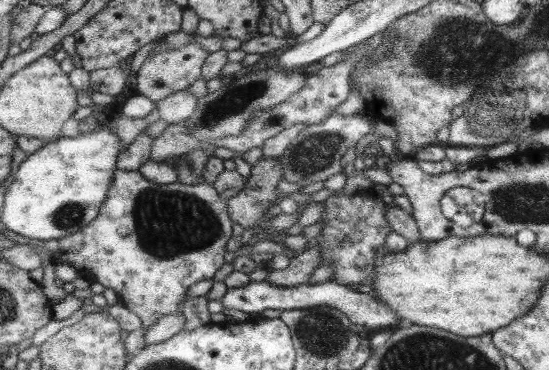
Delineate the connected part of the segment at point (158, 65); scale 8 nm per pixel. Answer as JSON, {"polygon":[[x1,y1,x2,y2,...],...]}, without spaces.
{"polygon":[[190,44,181,49,164,50,150,55,137,72,138,93,156,104,176,92,188,89,194,81,203,77,203,67,209,54,200,45]]}

